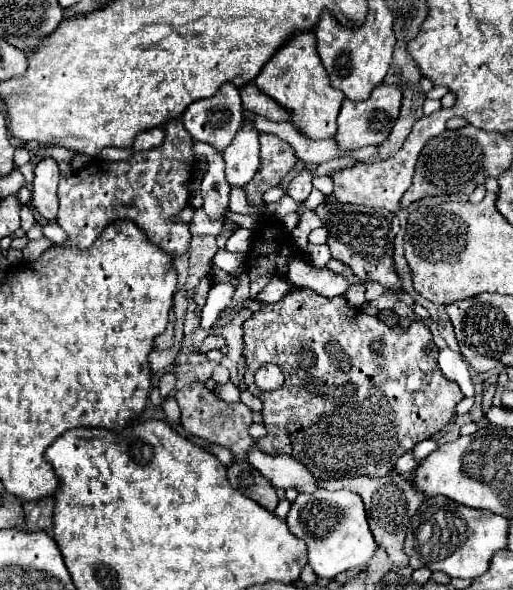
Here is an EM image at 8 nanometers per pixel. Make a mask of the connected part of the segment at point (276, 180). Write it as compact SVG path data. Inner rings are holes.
M260 133L260 143L264 143L264 153L260 155L260 169L256 171L254 179L244 187L248 203L256 207L264 205L264 191L280 185L296 163L296 155L290 145L280 141L276 135Z

